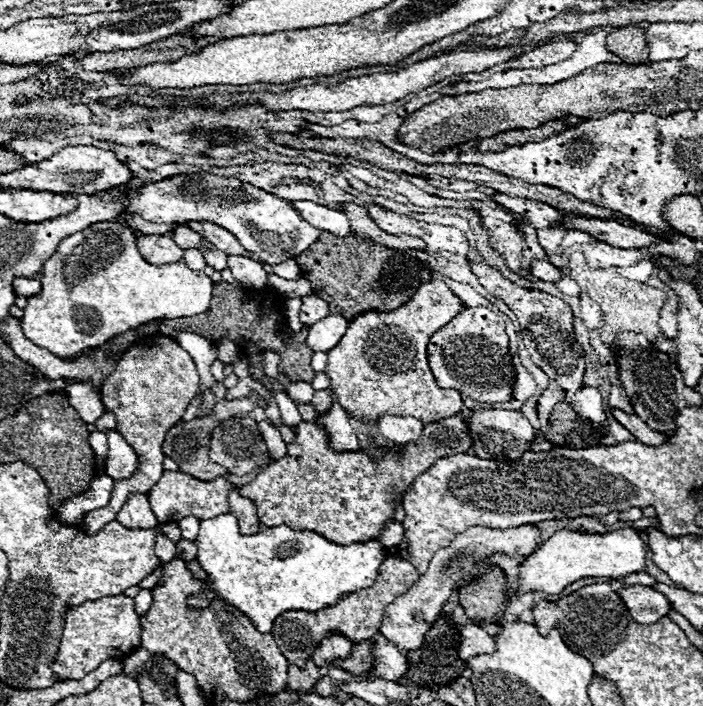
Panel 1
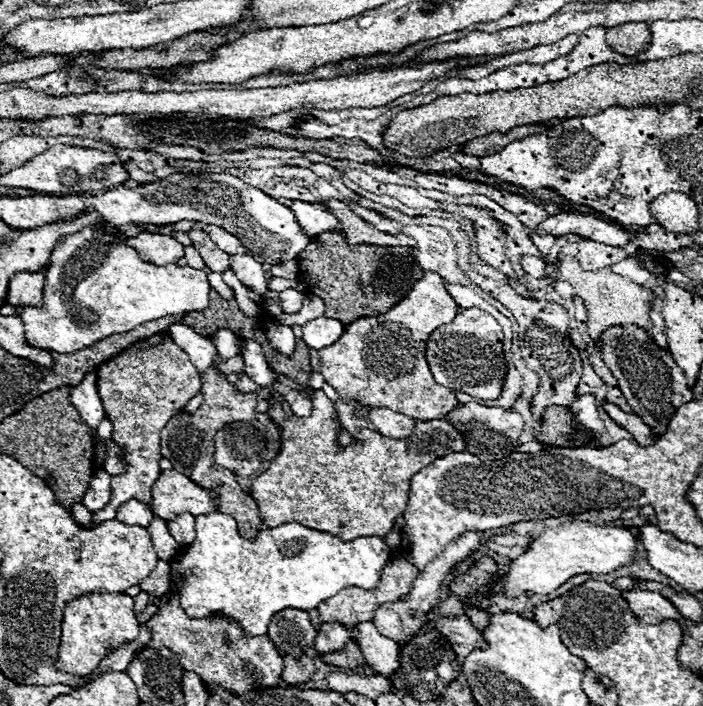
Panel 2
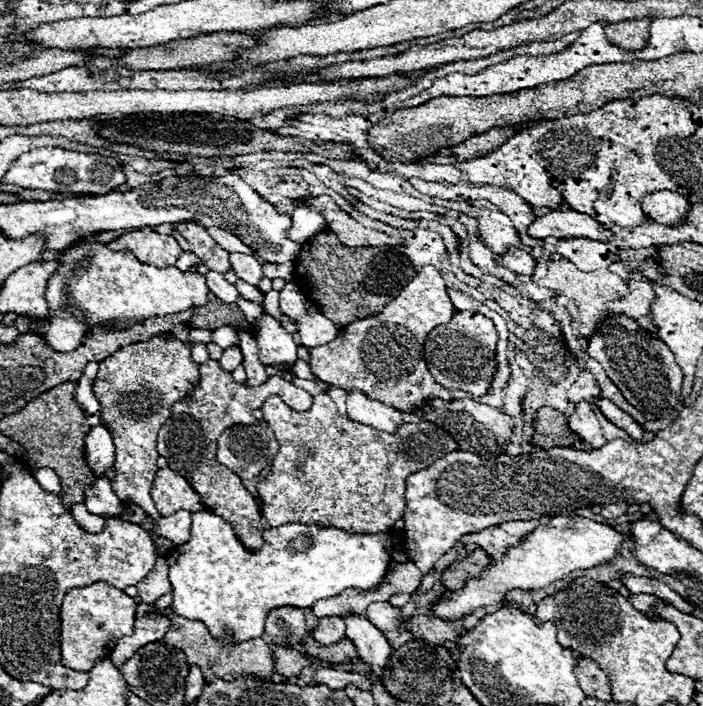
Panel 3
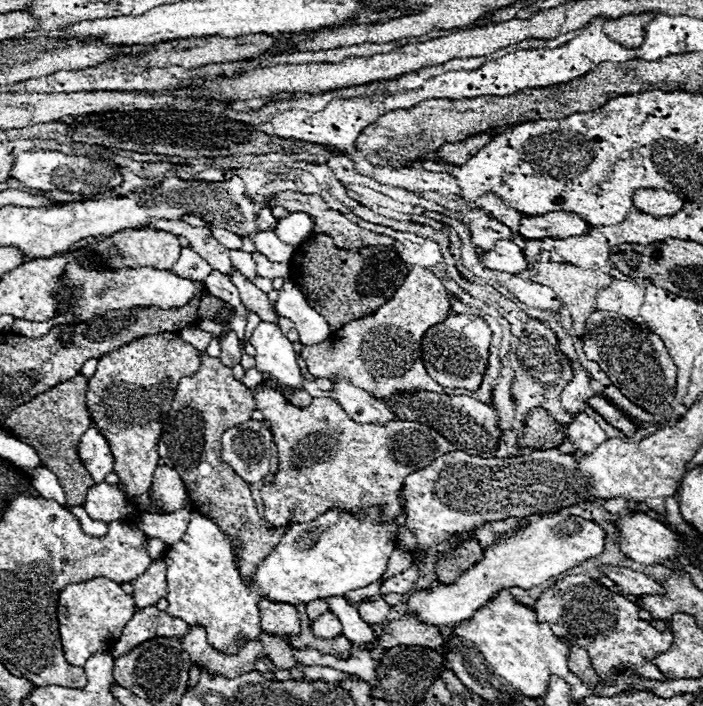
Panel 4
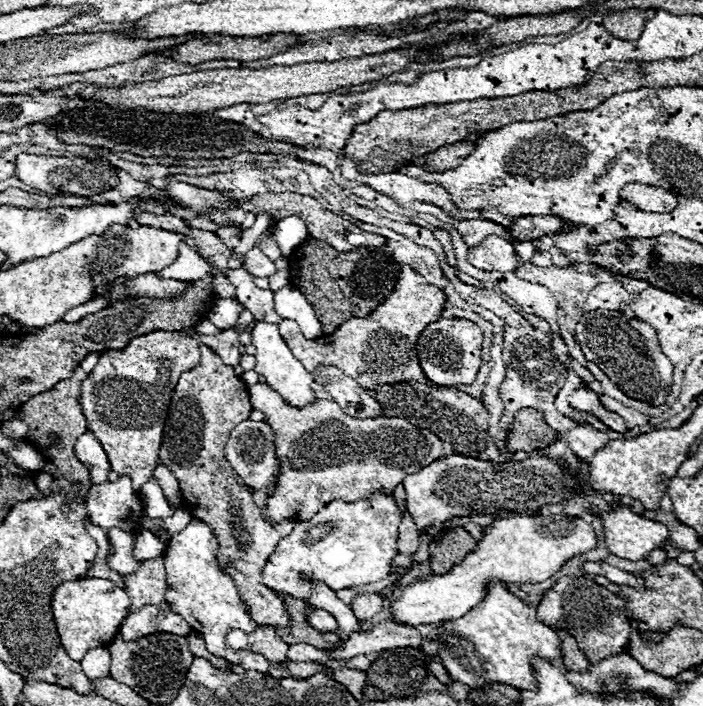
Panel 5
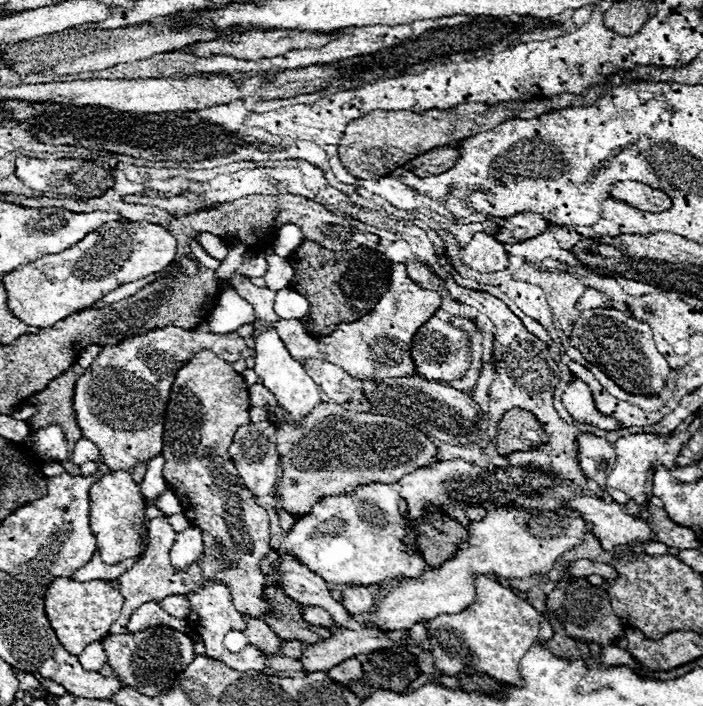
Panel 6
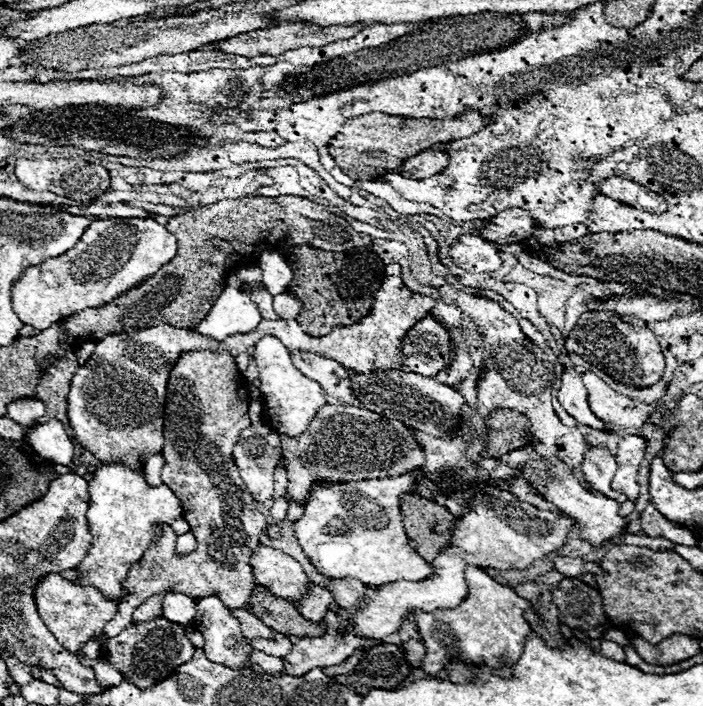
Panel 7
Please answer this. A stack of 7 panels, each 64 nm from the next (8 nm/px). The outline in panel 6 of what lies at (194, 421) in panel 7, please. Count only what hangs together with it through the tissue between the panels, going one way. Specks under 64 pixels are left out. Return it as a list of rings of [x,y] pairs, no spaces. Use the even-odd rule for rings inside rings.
[[[198,352],[176,372],[166,406],[162,448],[166,464],[162,476],[168,484],[172,484],[186,518],[202,530],[204,552],[200,562],[184,570],[176,570],[170,563],[170,548],[176,532],[170,528],[166,518],[152,518],[148,522],[149,547],[118,580],[118,590],[124,596],[124,608],[120,618],[110,626],[110,634],[124,634],[128,618],[140,604],[152,600],[162,602],[168,594],[200,592],[210,580],[220,580],[228,586],[232,604],[238,612],[246,616],[266,614],[268,604],[262,598],[264,576],[258,562],[270,550],[268,514],[264,510],[256,514],[254,496],[242,484],[236,466],[228,456],[236,430],[250,422],[248,410],[248,384],[230,362],[222,360],[214,352]]]

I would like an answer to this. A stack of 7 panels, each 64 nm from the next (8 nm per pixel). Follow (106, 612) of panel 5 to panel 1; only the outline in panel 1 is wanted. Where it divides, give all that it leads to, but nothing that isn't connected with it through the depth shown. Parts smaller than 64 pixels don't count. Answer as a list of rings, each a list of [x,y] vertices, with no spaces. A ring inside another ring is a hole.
[[[124,594],[88,600],[86,604],[72,606],[64,616],[64,634],[52,670],[62,680],[82,680],[106,658],[124,656],[140,648],[140,634],[142,626],[140,616],[134,610],[134,600]]]

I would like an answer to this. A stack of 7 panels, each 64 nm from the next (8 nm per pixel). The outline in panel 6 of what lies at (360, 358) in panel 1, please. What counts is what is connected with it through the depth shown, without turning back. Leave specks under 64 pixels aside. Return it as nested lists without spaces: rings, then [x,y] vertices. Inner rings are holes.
[[[392,264],[392,278],[388,290],[380,296],[378,304],[368,316],[362,316],[354,322],[342,322],[338,328],[328,336],[308,336],[298,320],[278,320],[278,322],[256,322],[252,338],[260,332],[274,328],[278,336],[284,340],[288,352],[300,358],[322,358],[332,364],[338,364],[354,378],[388,378],[388,376],[412,376],[416,374],[412,358],[410,358],[410,340],[428,318],[440,306],[440,294],[432,290],[424,290],[416,286],[408,274],[404,264]]]

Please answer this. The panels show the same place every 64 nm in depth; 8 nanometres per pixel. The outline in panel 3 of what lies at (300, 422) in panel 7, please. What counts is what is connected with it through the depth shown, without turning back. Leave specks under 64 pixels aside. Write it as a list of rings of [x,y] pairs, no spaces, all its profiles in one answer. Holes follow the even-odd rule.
[[[262,314],[258,320],[258,326],[254,328],[254,340],[258,346],[258,358],[264,366],[272,366],[278,370],[278,366],[288,364],[288,370],[278,370],[282,374],[294,374],[292,366],[296,362],[296,342],[294,338],[268,314]]]

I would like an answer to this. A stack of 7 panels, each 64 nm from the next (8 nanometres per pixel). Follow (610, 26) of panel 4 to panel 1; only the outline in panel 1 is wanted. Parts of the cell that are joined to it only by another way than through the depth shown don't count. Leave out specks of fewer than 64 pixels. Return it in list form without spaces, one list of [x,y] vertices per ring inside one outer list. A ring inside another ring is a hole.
[[[620,26],[606,36],[606,48],[630,64],[648,64],[646,32],[642,26]]]

